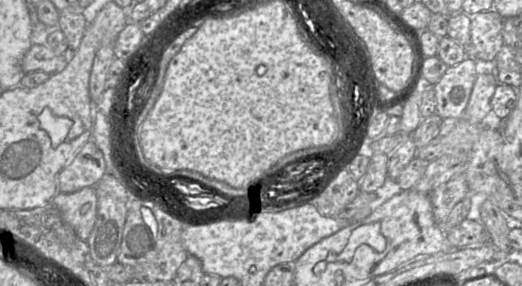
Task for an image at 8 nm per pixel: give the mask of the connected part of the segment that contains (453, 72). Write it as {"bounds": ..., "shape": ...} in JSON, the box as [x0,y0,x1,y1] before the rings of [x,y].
{"bounds":[434,57,488,119],"shape":[[[466,57],[459,64],[447,68],[434,85],[436,113],[442,119],[462,117],[478,73],[488,66]]]}

